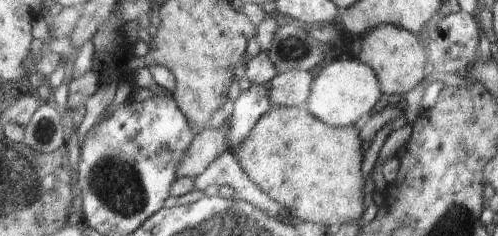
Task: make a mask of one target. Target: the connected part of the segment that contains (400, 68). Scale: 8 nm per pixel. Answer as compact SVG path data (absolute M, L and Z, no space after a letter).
M383 24L372 29L372 32L363 38L358 59L365 65L371 66L379 79L384 97L387 99L399 98L407 91L411 91L425 77L423 69L425 69L427 57L425 57L421 43L409 30L401 29L398 26Z

